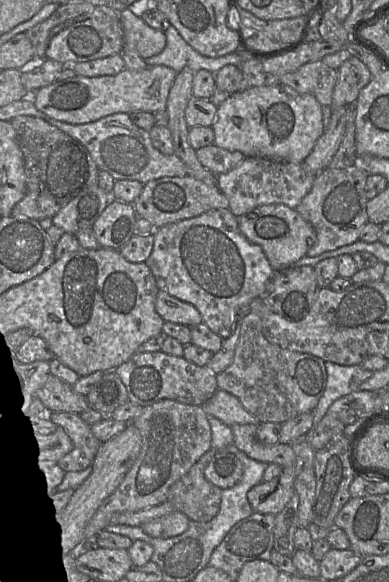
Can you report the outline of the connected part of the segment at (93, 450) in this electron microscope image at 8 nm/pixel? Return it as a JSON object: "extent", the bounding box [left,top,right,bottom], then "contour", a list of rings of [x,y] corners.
{"extent":[50,412,101,473],"contour":[[[69,412],[50,413],[73,443],[73,449],[59,463],[66,473],[80,472],[93,463],[101,442],[93,435],[91,426],[79,414]]]}

